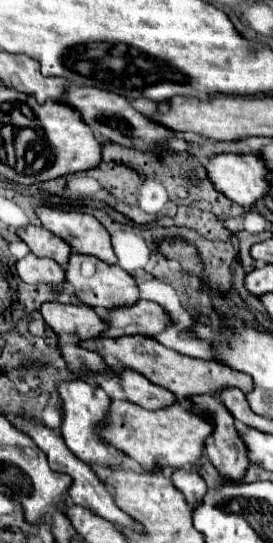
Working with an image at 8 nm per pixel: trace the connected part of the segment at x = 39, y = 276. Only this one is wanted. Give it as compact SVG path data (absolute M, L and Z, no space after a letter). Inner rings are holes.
M27 254L17 262L17 274L27 284L45 284L45 286L63 286L63 268L51 258L37 258Z

